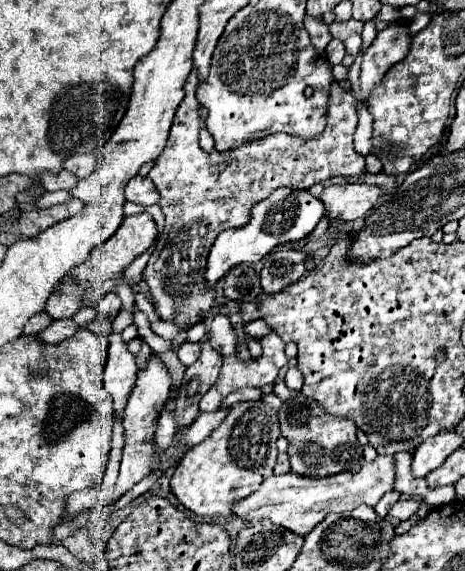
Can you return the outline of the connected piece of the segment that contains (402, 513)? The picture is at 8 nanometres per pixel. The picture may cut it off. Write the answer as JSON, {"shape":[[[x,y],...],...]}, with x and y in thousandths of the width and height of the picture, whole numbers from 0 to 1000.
{"shape":[[[858,874],[841,891],[837,891],[837,902],[858,909],[858,912],[871,912],[880,909],[901,888],[905,888],[905,874]]]}

